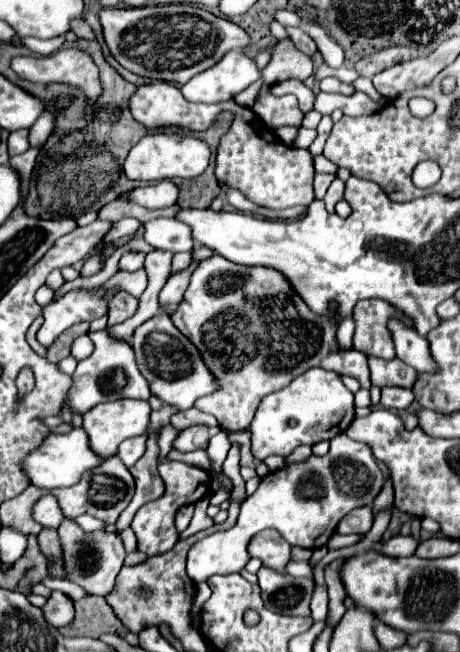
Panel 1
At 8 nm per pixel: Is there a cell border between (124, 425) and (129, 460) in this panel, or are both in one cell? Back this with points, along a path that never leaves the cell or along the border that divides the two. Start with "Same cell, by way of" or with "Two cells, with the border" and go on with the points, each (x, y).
Two cells, with the border (118, 455), (118, 449), (121, 445), (121, 442), (124, 442), (125, 440), (128, 440), (129, 438), (135, 436), (147, 435)

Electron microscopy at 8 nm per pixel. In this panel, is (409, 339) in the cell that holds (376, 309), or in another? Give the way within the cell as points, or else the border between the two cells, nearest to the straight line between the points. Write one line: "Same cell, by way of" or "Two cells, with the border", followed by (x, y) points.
Two cells, with the border (396, 357), (394, 342), (391, 338), (390, 330), (387, 328), (387, 322), (392, 317), (397, 317), (399, 320), (402, 320), (408, 327), (412, 327)

